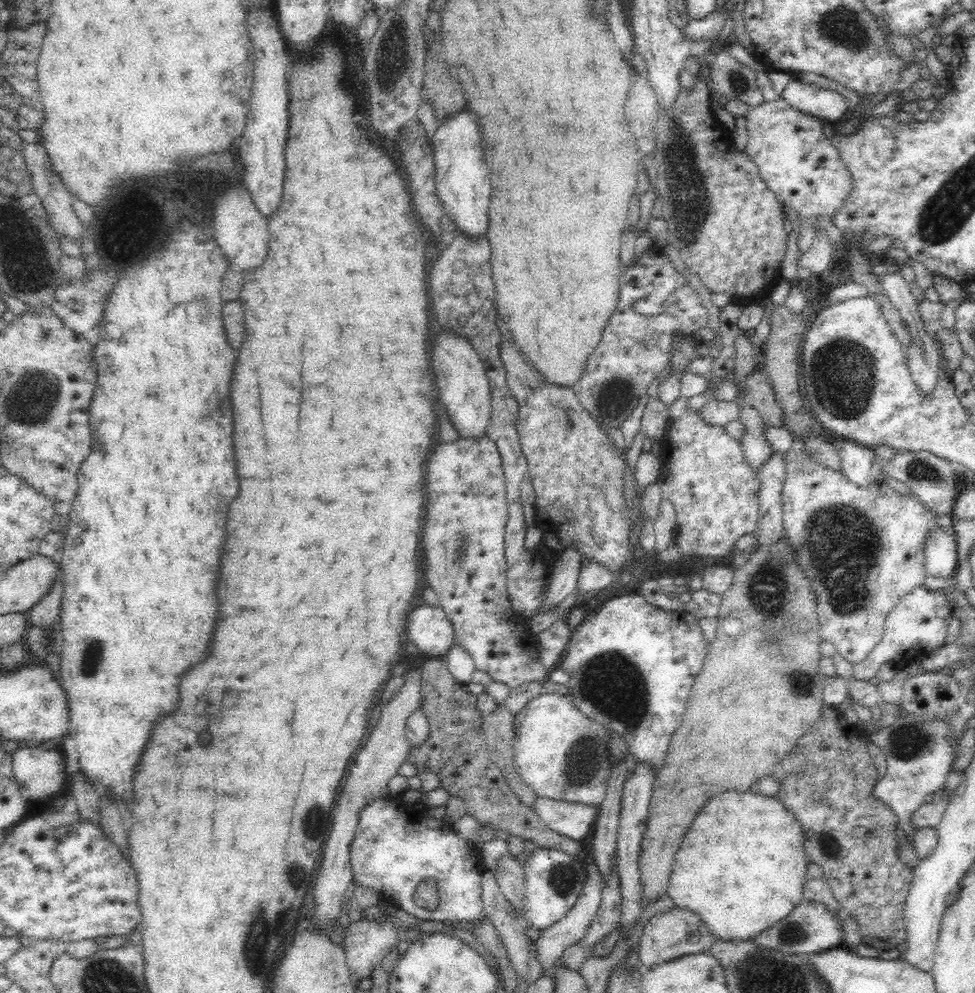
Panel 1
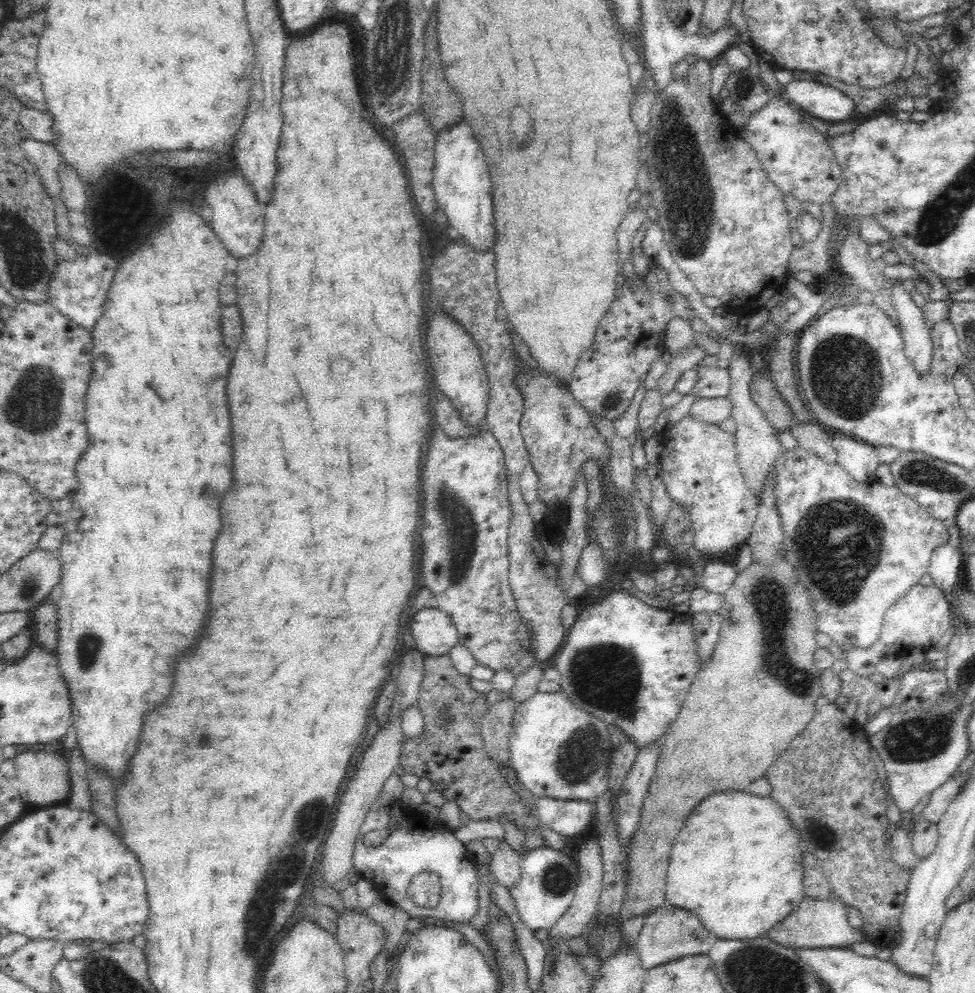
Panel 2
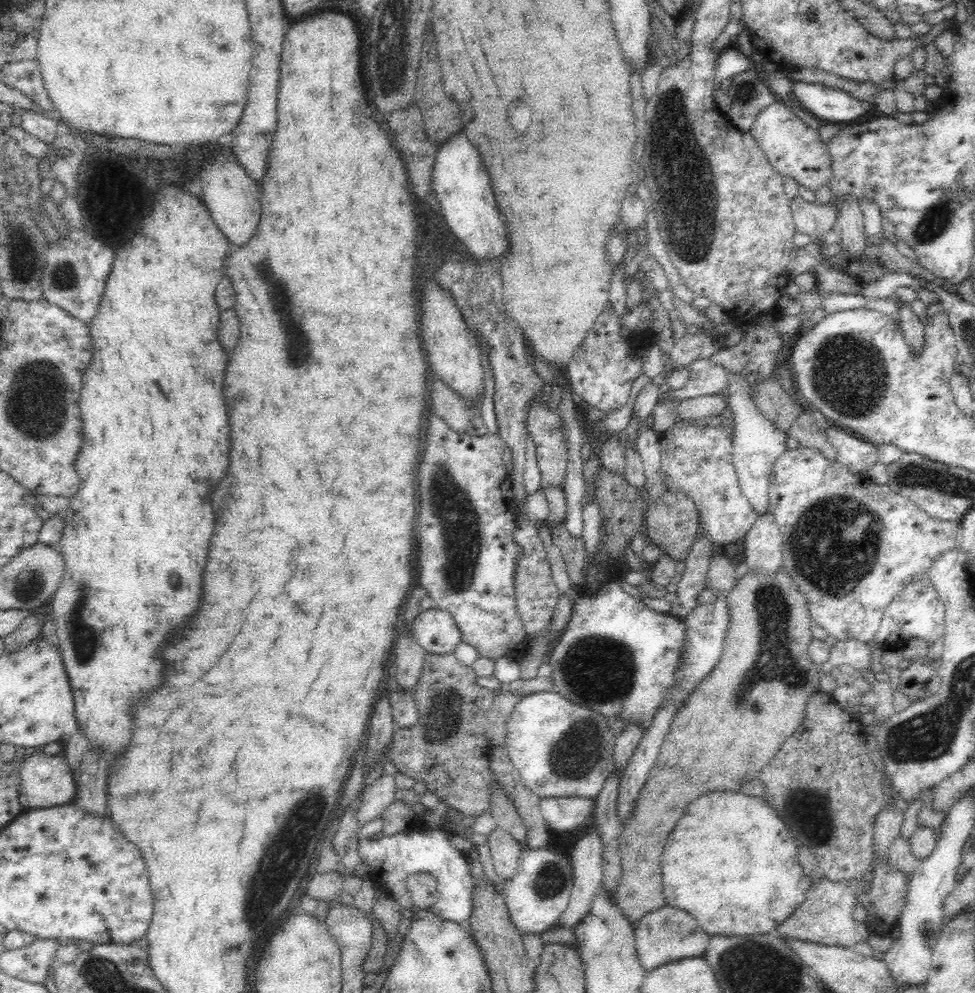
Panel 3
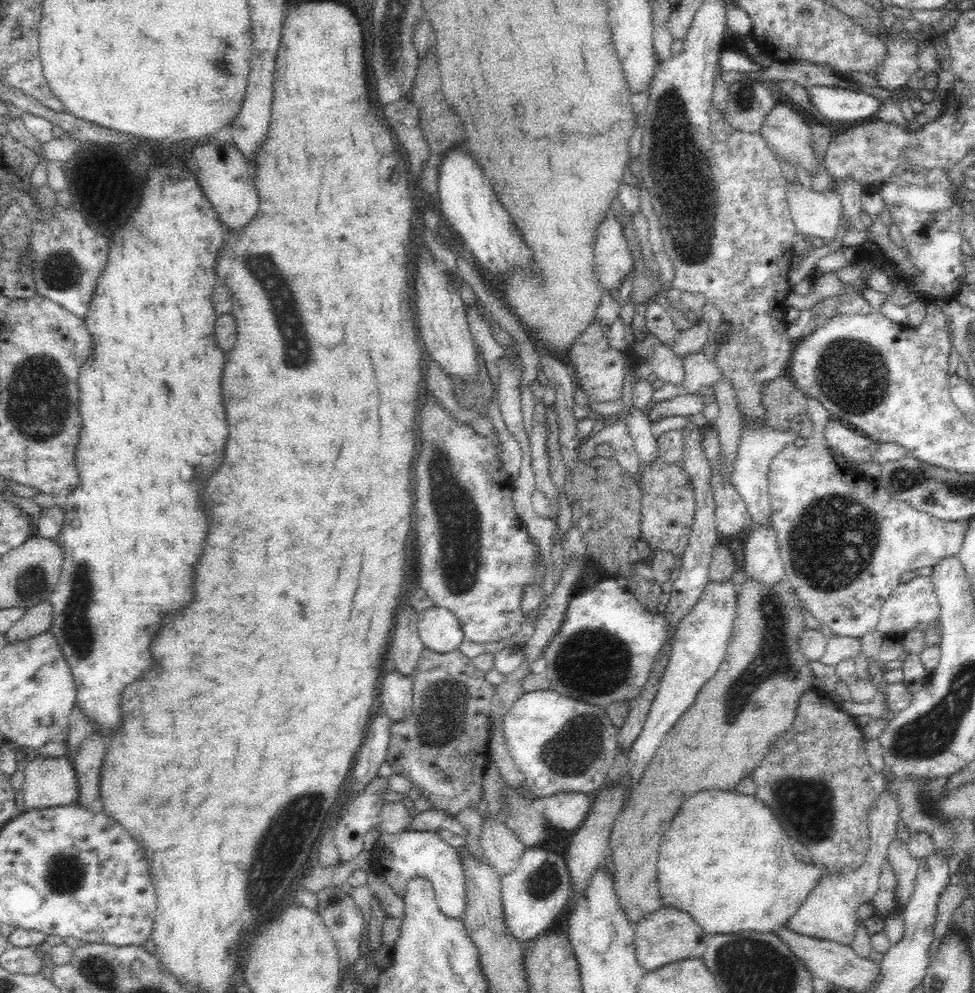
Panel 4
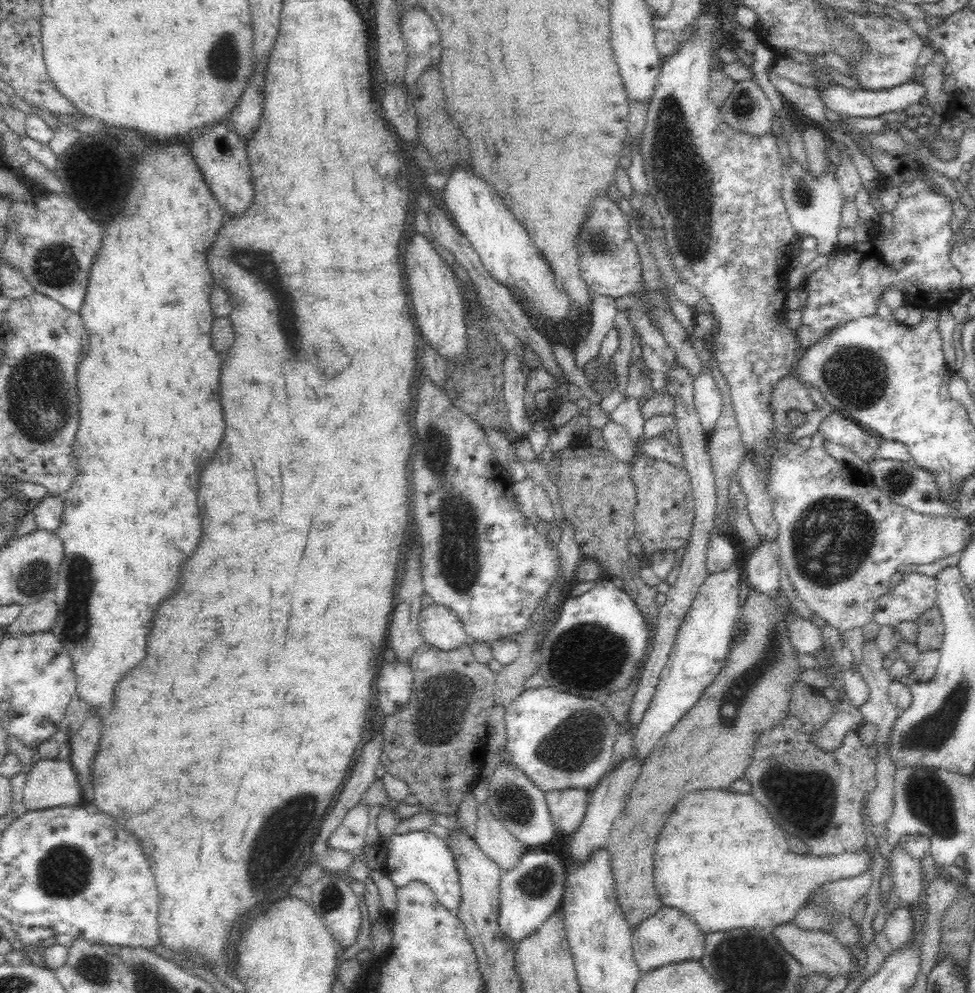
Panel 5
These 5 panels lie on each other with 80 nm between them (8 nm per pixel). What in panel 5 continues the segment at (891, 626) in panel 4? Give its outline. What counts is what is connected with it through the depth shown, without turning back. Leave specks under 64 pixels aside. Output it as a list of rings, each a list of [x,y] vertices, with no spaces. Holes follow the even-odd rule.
[[[906,573],[904,580],[892,587],[878,602],[875,621],[896,628],[901,622],[917,622],[937,604],[937,581],[933,576]]]

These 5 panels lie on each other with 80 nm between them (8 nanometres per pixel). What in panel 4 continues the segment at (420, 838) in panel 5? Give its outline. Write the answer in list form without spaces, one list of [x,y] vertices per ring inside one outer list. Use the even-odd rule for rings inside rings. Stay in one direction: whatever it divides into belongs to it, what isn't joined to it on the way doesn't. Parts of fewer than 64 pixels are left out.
[[[379,825],[366,834],[376,834],[375,842],[366,848],[364,862],[384,876],[396,896],[402,900],[407,891],[407,882],[414,876],[423,876],[432,882],[438,908],[444,915],[461,919],[466,908],[466,881],[459,851],[446,843],[437,831],[414,830],[388,834]]]

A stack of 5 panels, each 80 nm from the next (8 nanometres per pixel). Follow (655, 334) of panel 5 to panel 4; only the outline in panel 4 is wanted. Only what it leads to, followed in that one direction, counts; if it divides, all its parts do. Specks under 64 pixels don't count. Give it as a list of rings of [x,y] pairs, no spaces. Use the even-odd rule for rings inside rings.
[[[656,340],[654,352],[648,363],[641,362],[634,370],[634,380],[650,379],[651,377],[681,386],[685,379],[683,360],[674,355],[670,346]]]

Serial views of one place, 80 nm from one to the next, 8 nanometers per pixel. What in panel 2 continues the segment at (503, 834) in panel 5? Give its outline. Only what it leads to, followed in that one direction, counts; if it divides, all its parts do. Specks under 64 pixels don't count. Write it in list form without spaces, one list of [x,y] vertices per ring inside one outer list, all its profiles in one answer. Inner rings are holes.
[[[504,837],[501,840],[498,851],[491,859],[490,871],[494,880],[510,892],[521,877],[521,855],[506,843]]]

